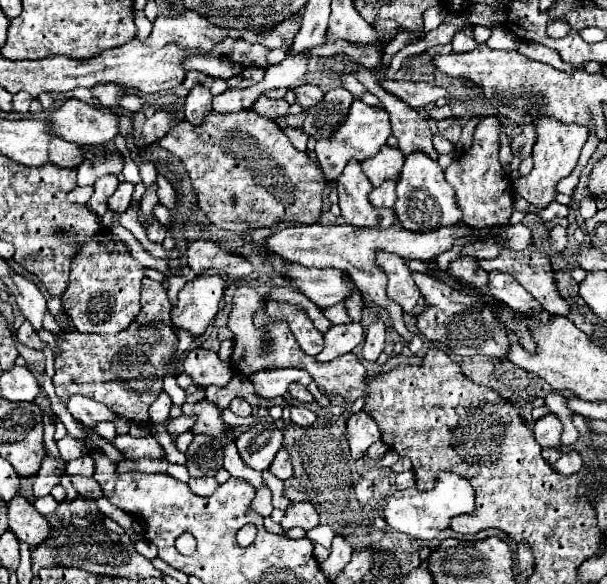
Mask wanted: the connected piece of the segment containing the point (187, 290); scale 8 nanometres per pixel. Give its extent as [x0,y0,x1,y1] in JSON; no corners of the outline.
[172,274,226,336]

